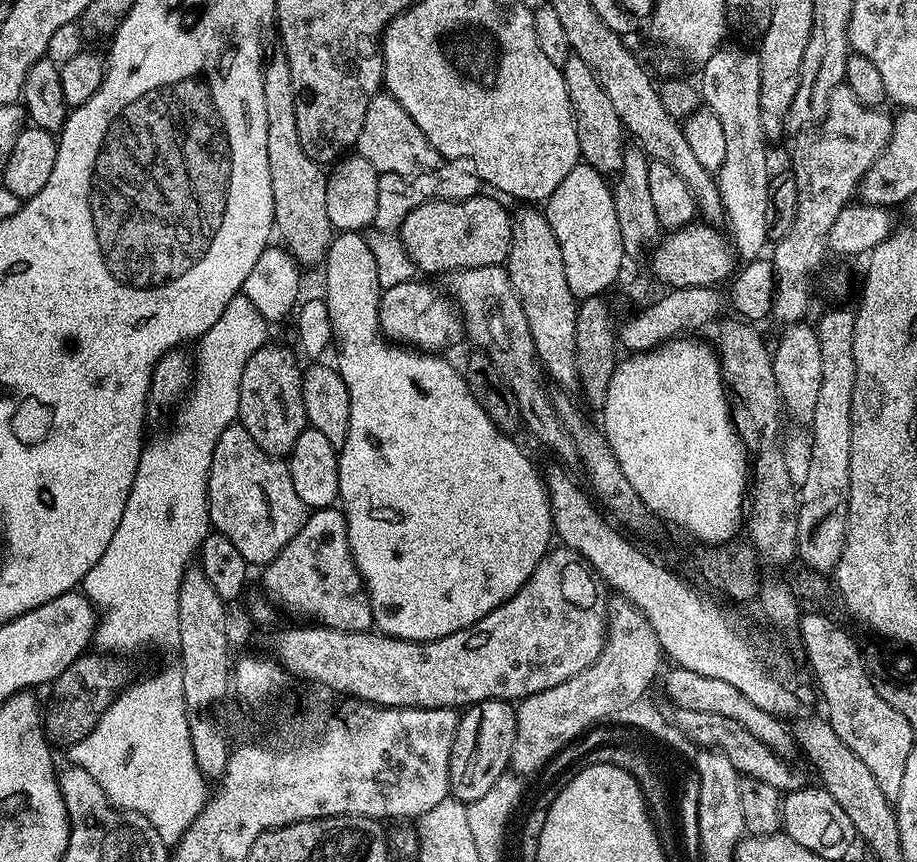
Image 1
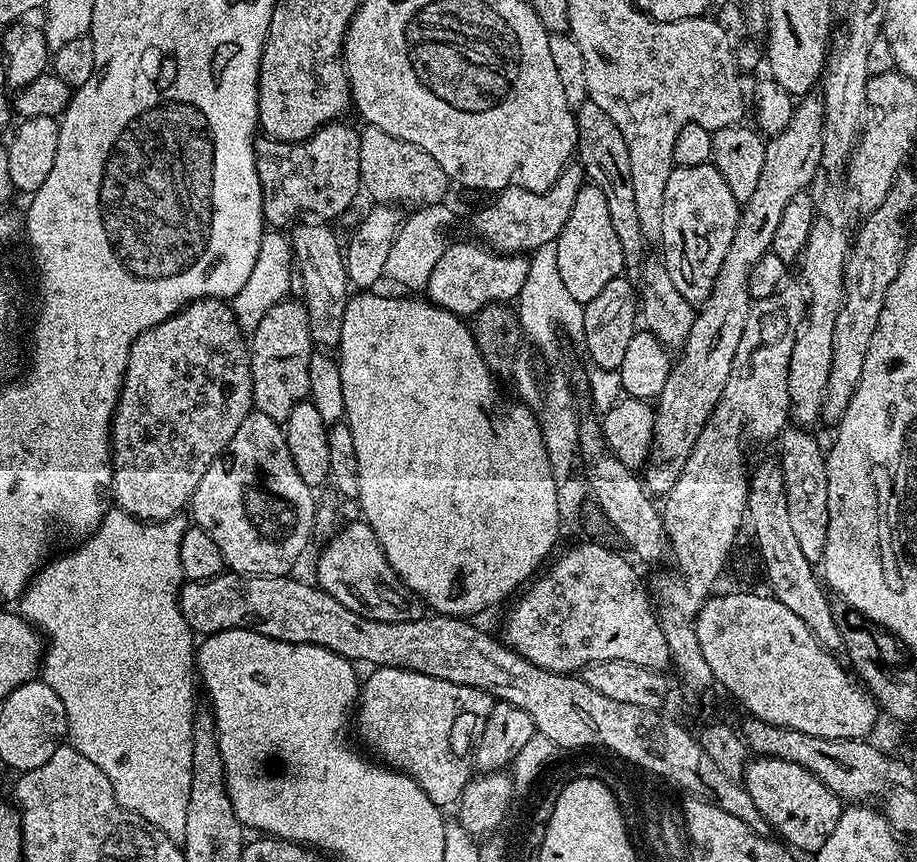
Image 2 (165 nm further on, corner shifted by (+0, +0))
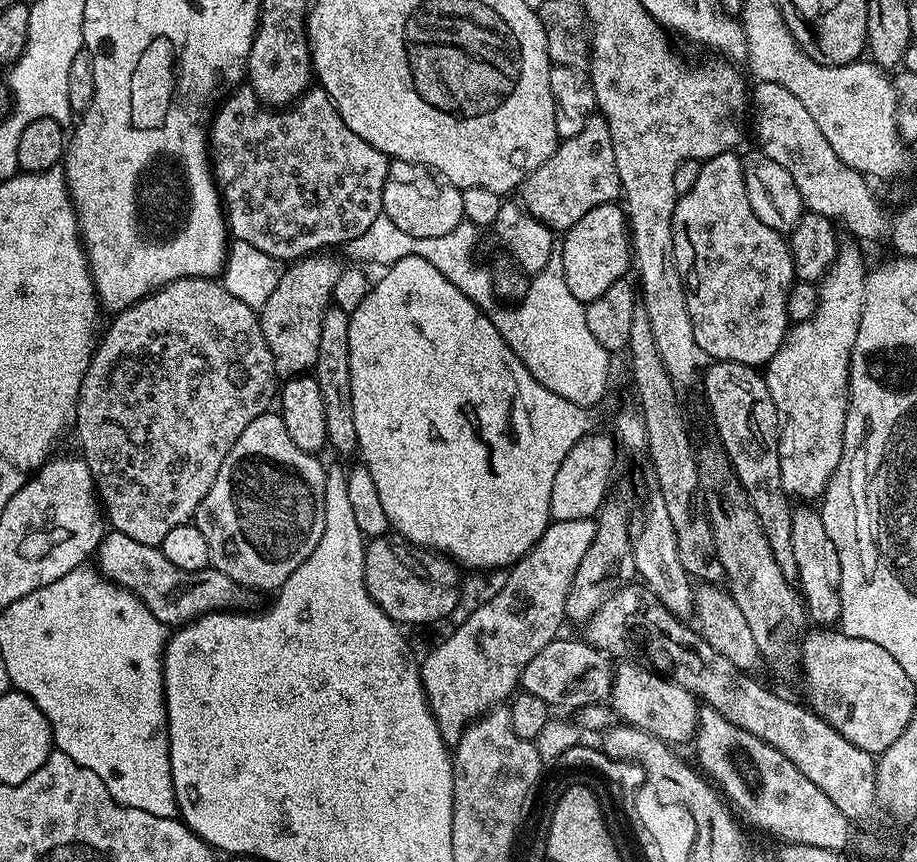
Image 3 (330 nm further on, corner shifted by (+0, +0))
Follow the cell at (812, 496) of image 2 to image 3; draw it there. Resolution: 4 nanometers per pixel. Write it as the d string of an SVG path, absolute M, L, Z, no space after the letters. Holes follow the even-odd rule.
M793 511L791 520L791 546L794 551L796 580L808 619L816 626L832 626L840 619L841 563L838 561L837 547L830 541L822 524L819 511Z

